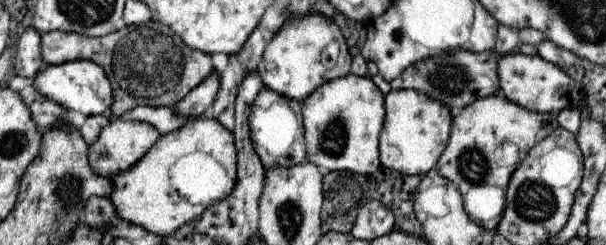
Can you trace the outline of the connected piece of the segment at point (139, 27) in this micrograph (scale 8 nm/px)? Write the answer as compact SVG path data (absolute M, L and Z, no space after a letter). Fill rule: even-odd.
M157 19L125 24L120 30L104 36L60 31L44 33L41 35L41 54L48 65L85 60L100 65L112 85L112 104L108 110L114 120L123 118L136 107L175 106L215 70L210 55L190 48L176 32Z

